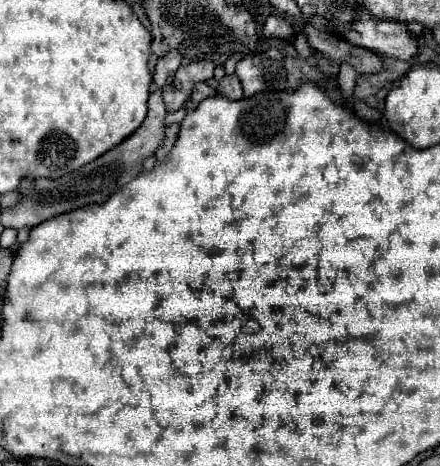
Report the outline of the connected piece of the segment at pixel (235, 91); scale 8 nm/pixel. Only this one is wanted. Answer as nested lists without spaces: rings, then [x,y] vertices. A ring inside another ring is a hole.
[[[226,75],[218,83],[218,93],[226,95],[228,99],[242,99],[242,85],[240,85],[238,77],[236,75]]]

